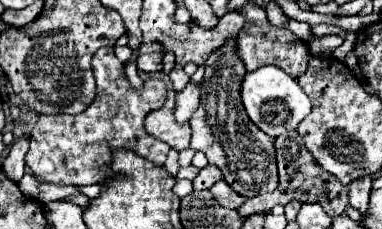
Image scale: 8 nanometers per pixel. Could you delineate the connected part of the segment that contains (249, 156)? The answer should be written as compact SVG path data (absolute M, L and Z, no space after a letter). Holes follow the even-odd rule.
M228 38L220 50L208 56L204 66L206 72L202 80L200 108L190 118L192 126L190 148L202 150L208 156L208 162L216 164L222 170L224 180L240 196L256 196L272 192L278 186L274 138L264 134L256 124L252 124L242 106L240 88L246 76L246 66L238 56L236 38ZM266 168L268 168L268 180L256 180L254 170L266 170Z

